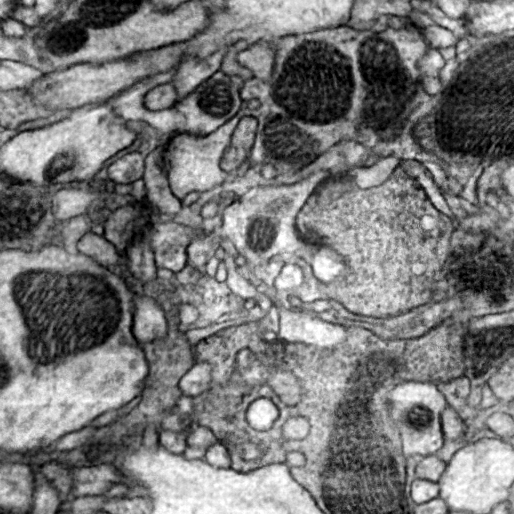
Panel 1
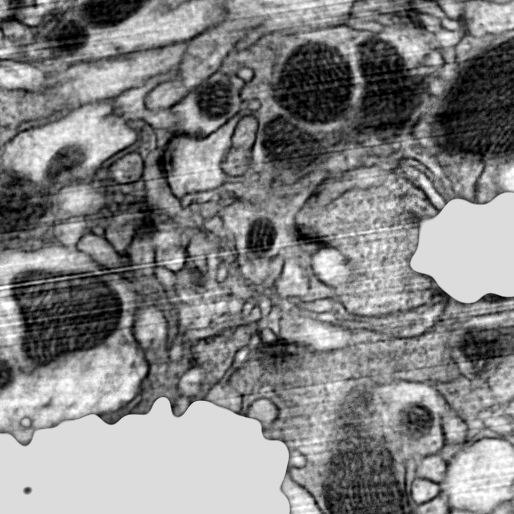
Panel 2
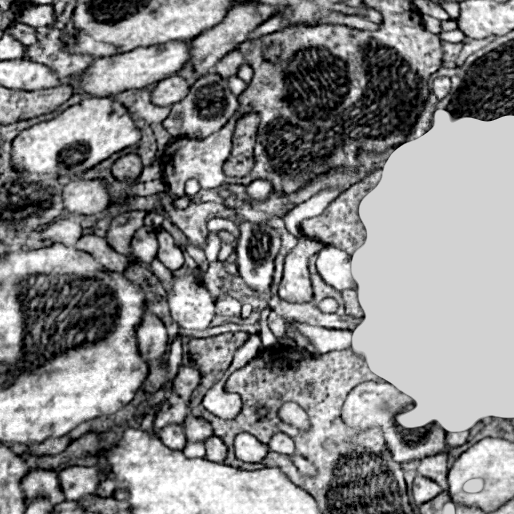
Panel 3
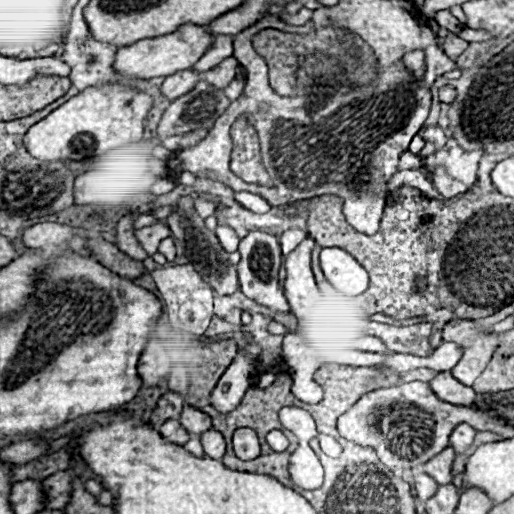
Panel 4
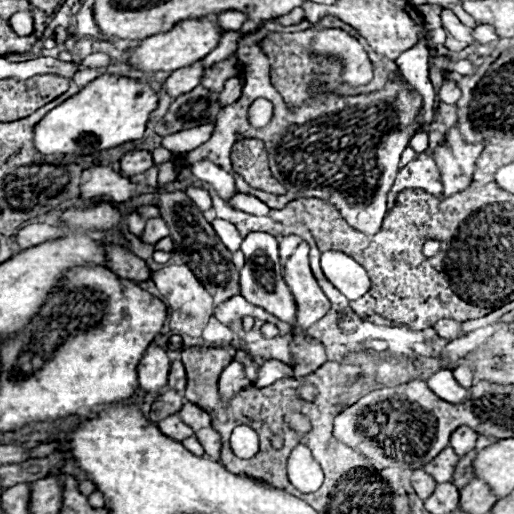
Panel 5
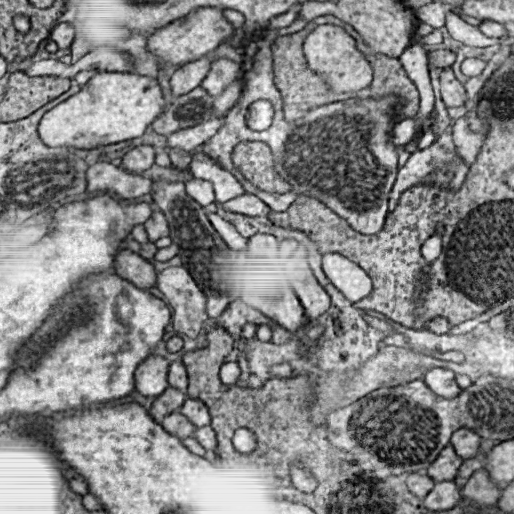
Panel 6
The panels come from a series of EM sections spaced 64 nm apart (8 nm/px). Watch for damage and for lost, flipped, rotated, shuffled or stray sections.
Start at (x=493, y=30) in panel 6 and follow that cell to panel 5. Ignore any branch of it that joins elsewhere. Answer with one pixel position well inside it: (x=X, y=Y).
(x=483, y=33)

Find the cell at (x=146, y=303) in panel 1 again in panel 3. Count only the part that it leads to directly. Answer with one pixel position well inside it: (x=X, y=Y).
(x=151, y=332)

